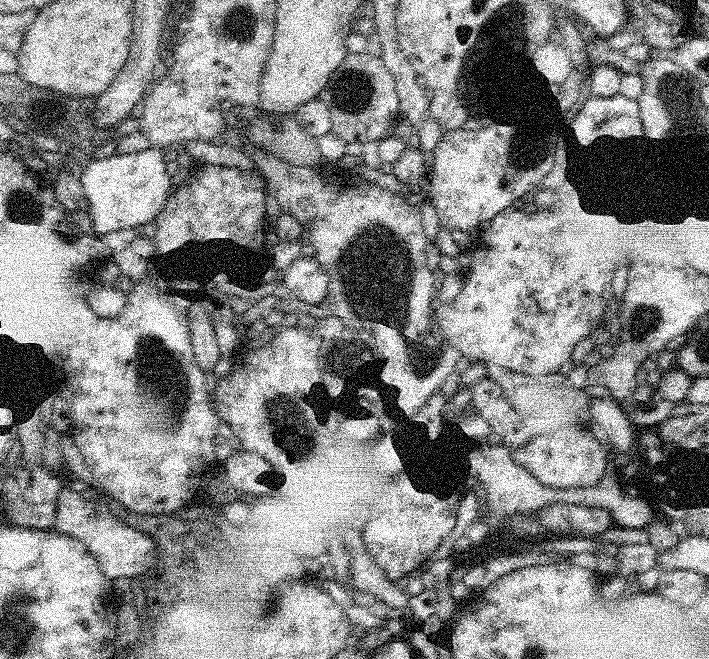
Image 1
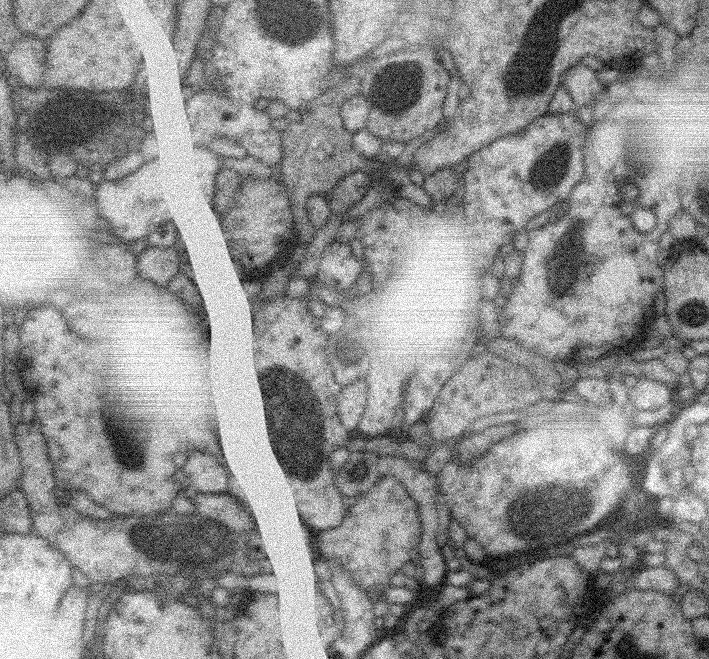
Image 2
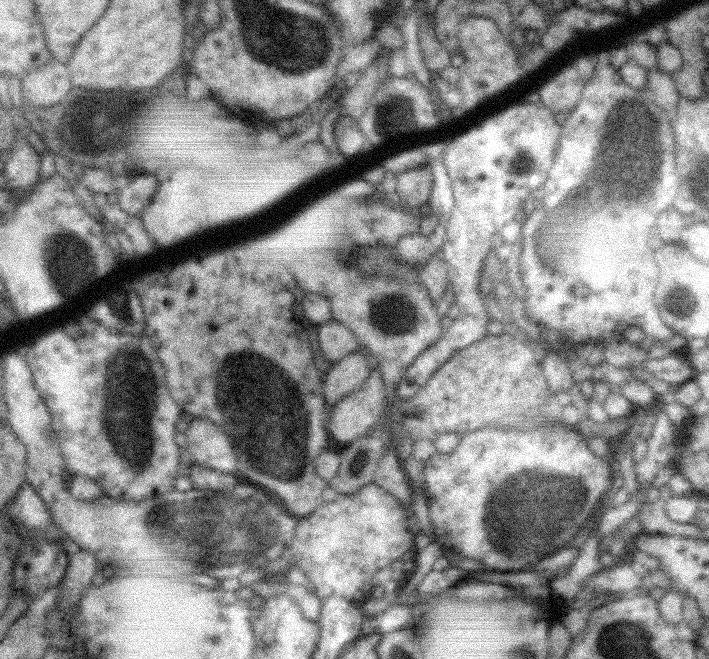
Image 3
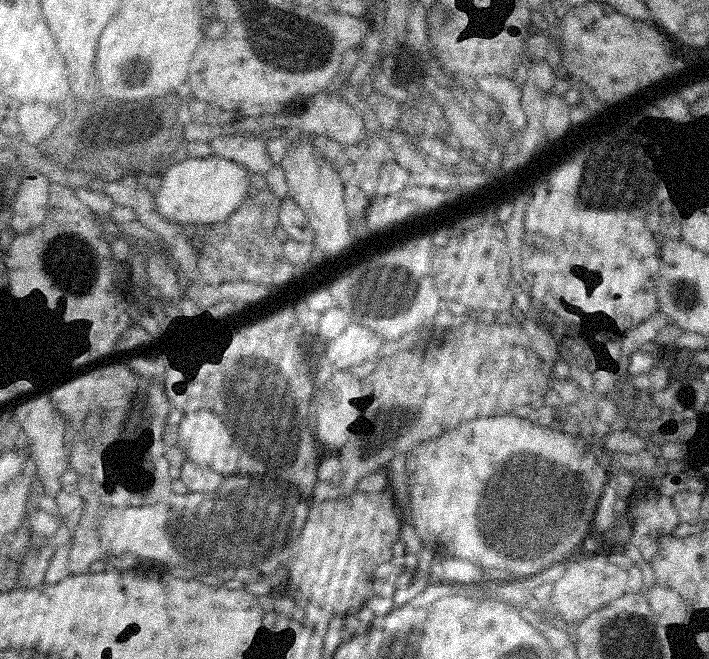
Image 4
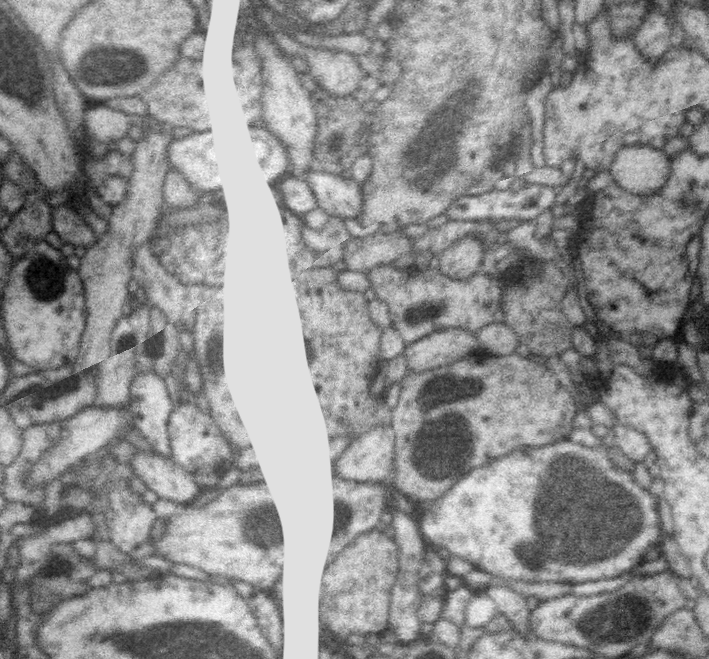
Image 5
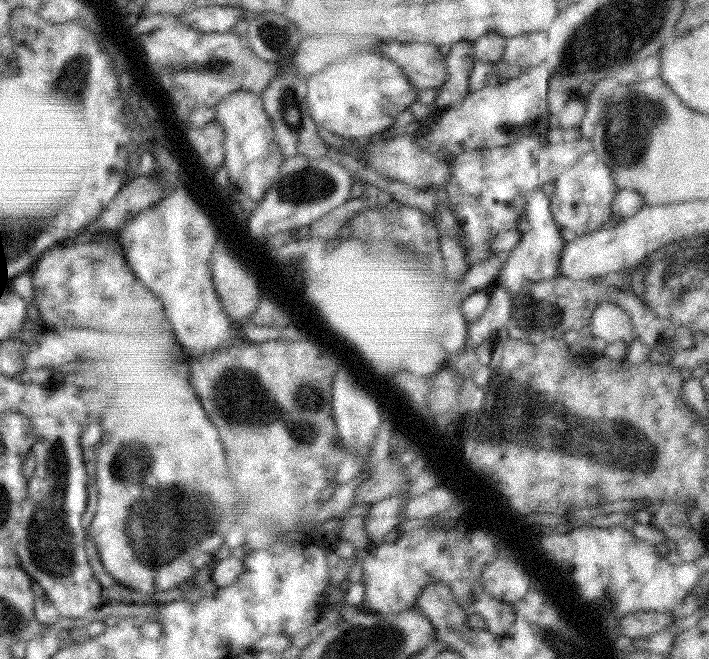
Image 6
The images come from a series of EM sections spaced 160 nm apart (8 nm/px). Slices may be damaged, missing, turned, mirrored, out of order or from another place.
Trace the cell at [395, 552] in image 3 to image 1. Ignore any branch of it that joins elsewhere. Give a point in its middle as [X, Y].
[417, 509]

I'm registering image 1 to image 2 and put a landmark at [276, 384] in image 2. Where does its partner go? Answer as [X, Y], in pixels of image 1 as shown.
[277, 396]

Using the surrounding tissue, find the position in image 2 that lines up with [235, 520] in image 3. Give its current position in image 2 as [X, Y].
[224, 538]

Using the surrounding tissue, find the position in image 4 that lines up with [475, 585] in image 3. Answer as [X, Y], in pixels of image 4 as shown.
[472, 578]

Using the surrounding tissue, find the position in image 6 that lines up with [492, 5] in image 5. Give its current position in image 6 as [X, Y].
[656, 449]

